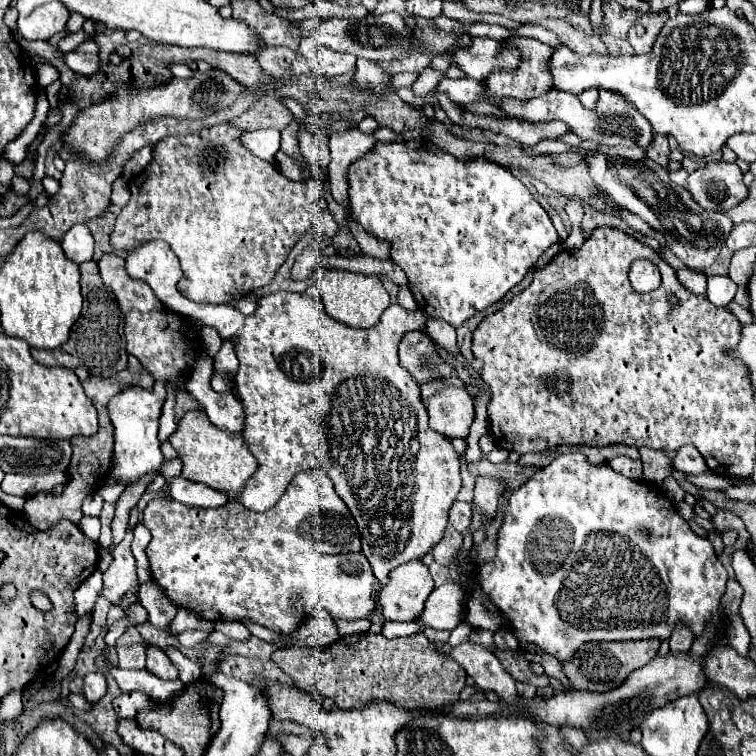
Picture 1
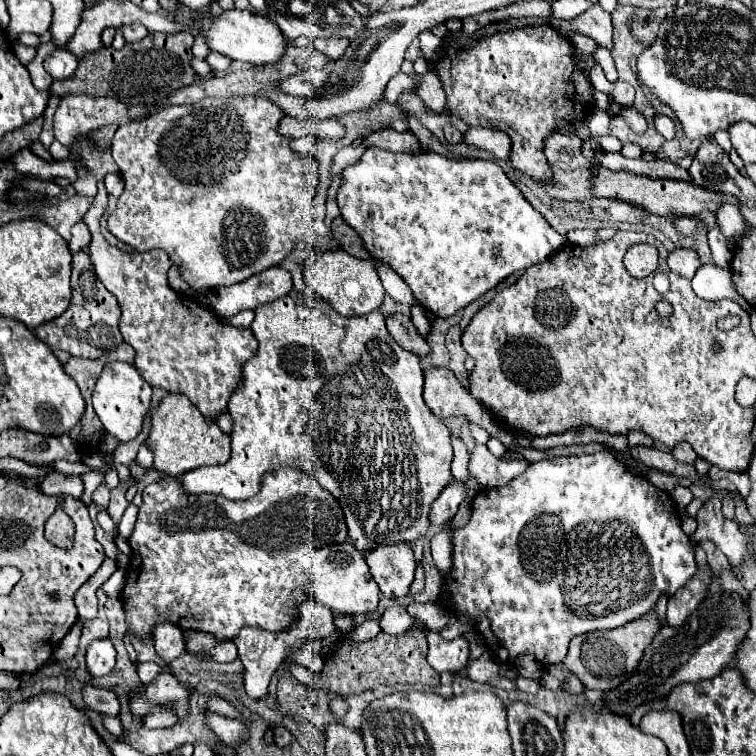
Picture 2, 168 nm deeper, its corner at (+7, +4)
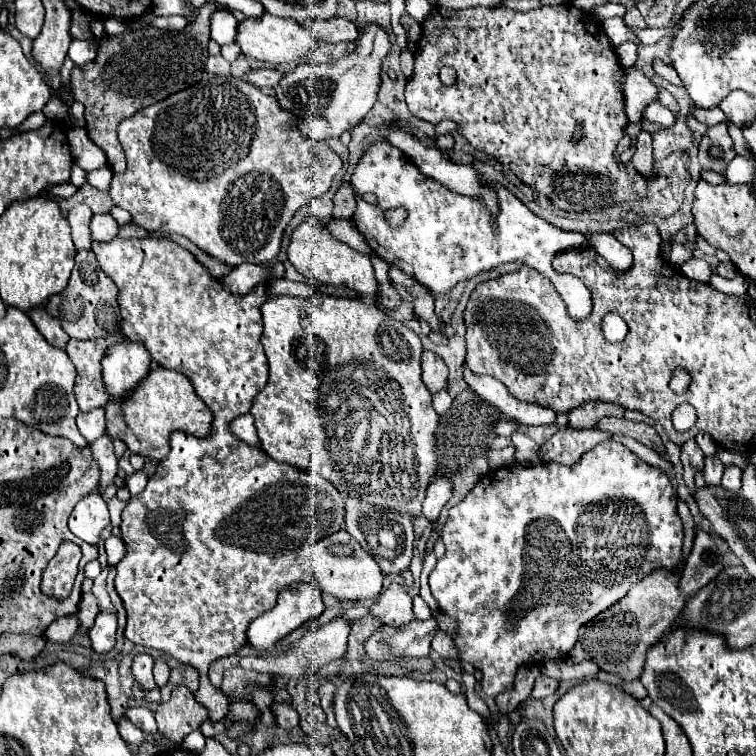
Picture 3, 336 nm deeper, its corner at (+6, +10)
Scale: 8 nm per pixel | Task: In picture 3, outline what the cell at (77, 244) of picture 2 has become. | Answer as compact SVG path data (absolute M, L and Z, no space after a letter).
M92 215L90 231L94 241L110 241L118 235L118 223L112 219L112 215Z

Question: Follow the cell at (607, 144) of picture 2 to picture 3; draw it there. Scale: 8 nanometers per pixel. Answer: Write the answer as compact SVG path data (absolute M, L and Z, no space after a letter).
M641 129L636 136L636 151L631 161L640 171L655 170L652 148L652 136L647 131Z

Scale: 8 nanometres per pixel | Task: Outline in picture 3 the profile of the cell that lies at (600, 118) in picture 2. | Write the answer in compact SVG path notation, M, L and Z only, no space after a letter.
M626 67L622 71L624 71L622 86L626 100L627 125L642 124L642 109L656 99L656 87L650 83L650 79L634 67Z

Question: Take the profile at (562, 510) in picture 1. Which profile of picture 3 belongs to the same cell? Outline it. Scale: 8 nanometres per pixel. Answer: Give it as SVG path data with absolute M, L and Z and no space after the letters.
M606 441L584 453L574 465L562 465L552 461L542 465L510 465L486 473L466 495L466 499L450 509L448 521L442 531L446 553L442 559L436 561L436 567L430 573L430 589L440 605L440 611L460 621L458 637L454 641L460 657L470 665L482 669L482 689L484 693L496 697L512 685L514 673L520 665L542 665L546 659L564 659L576 641L576 631L586 621L610 609L610 605L616 605L622 597L626 597L632 585L640 583L654 569L674 569L674 565L678 565L682 557L682 537L682 521L676 511L676 491L672 489L668 477L660 469L638 459L622 443Z

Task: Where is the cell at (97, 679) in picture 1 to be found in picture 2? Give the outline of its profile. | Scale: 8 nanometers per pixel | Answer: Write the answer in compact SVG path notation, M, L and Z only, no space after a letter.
M107 637L95 639L87 647L87 669L89 669L89 673L95 677L107 675L115 667L115 655L117 655L117 651L115 651L111 639L107 639Z

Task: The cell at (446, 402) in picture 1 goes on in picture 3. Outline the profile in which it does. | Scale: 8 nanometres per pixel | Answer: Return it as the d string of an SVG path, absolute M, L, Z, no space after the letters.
M432 351L422 353L422 381L432 395L448 387L448 367Z

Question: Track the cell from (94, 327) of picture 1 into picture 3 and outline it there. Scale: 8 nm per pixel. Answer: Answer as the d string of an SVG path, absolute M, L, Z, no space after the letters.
M78 251L68 287L46 303L46 311L62 323L72 339L98 339L120 331L120 313L116 303L116 285L106 277L92 251Z

